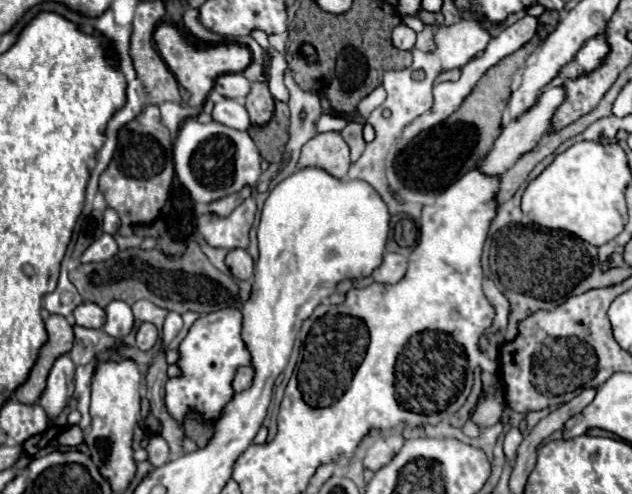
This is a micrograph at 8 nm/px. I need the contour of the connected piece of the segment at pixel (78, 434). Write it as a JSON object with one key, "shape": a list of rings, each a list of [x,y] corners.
{"shape":[[[78,425],[66,427],[60,433],[60,445],[64,445],[64,447],[78,447],[82,441],[84,441],[84,437],[82,437],[82,429]]]}

